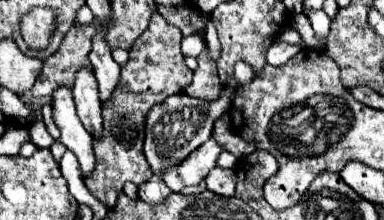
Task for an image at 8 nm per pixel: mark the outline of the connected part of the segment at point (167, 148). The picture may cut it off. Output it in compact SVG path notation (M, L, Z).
M224 88L220 92L220 98L212 100L212 102L202 100L202 98L192 98L192 96L186 96L184 92L180 92L180 94L168 96L168 100L164 100L162 104L156 104L152 108L152 112L148 112L144 154L146 154L146 160L152 168L154 176L148 182L144 182L138 190L138 196L144 202L154 202L156 204L156 202L162 202L170 194L170 188L162 180L164 170L178 166L184 158L188 158L200 144L204 144L212 136L214 122L224 112L230 110L232 100L234 100L234 92L236 92L234 88Z

